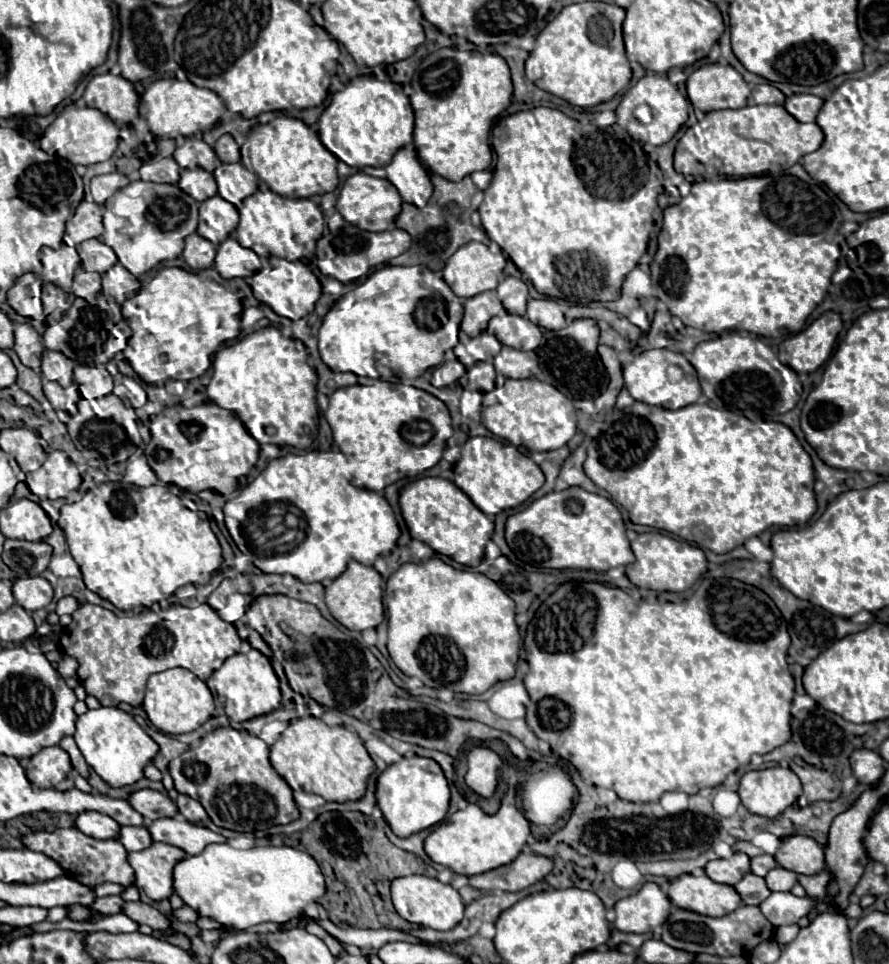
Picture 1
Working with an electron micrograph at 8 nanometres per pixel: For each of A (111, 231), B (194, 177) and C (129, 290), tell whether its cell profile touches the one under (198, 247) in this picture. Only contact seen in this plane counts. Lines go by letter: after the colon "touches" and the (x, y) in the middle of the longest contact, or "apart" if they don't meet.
A: touches (184, 240)
B: apart
C: apart

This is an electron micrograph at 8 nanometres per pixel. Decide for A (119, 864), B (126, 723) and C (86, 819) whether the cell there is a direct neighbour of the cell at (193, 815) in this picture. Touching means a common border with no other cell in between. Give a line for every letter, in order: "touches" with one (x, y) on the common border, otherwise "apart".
A: apart
B: apart
C: apart

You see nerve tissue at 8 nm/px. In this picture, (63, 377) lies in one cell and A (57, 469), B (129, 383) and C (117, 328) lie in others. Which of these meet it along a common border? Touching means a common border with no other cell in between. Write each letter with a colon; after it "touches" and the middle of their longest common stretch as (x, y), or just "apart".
A: apart
B: apart
C: touches (61, 352)

